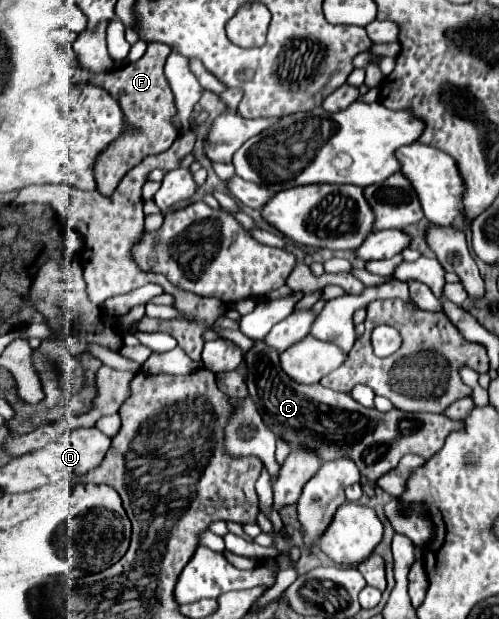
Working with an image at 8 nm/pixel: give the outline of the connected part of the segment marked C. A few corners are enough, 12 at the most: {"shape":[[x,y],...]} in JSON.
{"shape":[[264,340],[244,354],[266,426],[368,482],[404,454],[432,458],[462,422],[382,414],[302,386]]}

